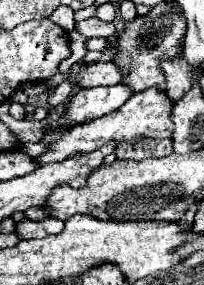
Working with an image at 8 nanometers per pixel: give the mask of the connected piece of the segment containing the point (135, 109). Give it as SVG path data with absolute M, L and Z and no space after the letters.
M147 88L139 94L133 94L119 110L115 110L115 114L107 114L107 118L97 118L95 122L87 122L83 126L73 126L59 140L51 142L43 154L33 158L33 162L39 166L51 164L51 162L63 162L75 154L93 152L111 140L117 144L119 142L135 144L141 138L171 138L173 136L173 132L171 132L171 108L173 108L173 102L169 102L165 92L159 92L155 88Z

